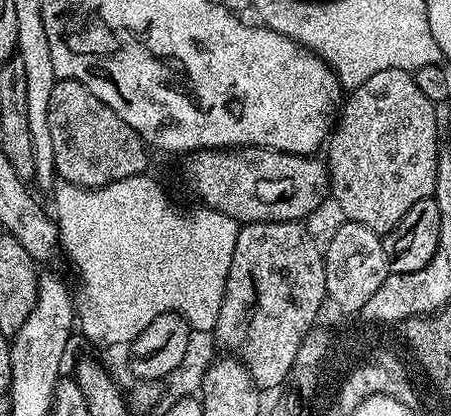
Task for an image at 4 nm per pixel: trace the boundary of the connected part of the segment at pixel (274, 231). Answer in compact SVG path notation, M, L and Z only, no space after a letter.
M251 221L242 224L237 231L235 255L231 255L231 271L227 271L227 287L223 295L223 307L219 307L215 338L217 337L218 343L229 352L226 354L232 355L244 363L254 386L261 391L277 389L283 381L285 383L290 380L292 365L296 359L296 352L300 347L301 340L304 339L305 333L314 327L321 311L323 293L325 292L325 258L322 248L319 245L317 247L308 231L304 229L305 227L299 221Z

